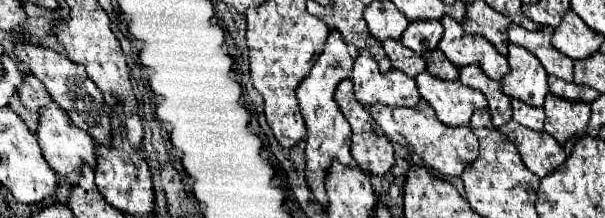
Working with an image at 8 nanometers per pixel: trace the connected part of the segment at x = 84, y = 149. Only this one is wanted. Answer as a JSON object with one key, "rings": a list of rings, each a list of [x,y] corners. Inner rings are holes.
{"rings":[[[54,102],[50,106],[44,108],[44,112],[40,114],[40,124],[38,124],[38,144],[42,148],[42,154],[46,158],[46,162],[52,166],[52,170],[64,178],[70,186],[76,186],[76,182],[82,176],[82,166],[96,166],[96,144],[90,138],[88,132],[84,132],[82,128],[74,126],[74,122],[68,118],[68,114],[64,114],[64,110],[60,110],[60,106],[56,106]]]}

